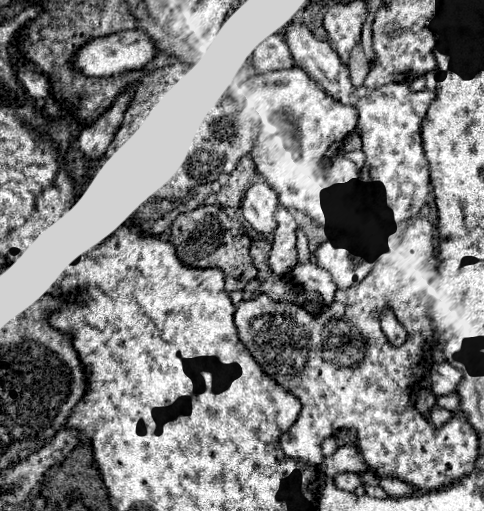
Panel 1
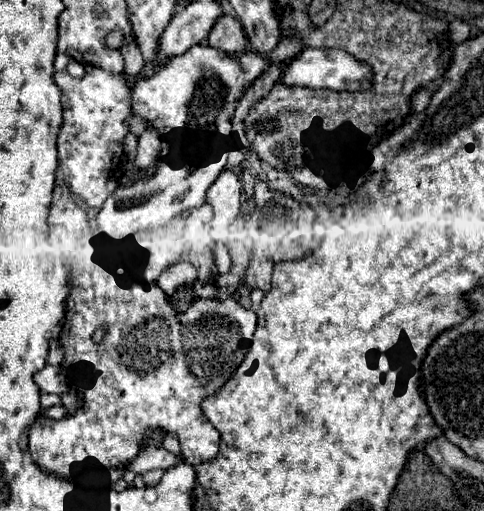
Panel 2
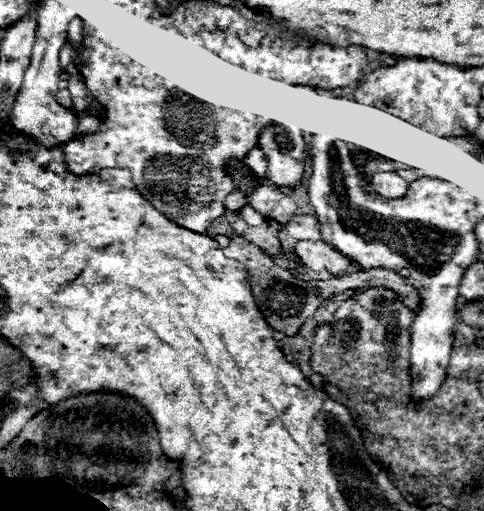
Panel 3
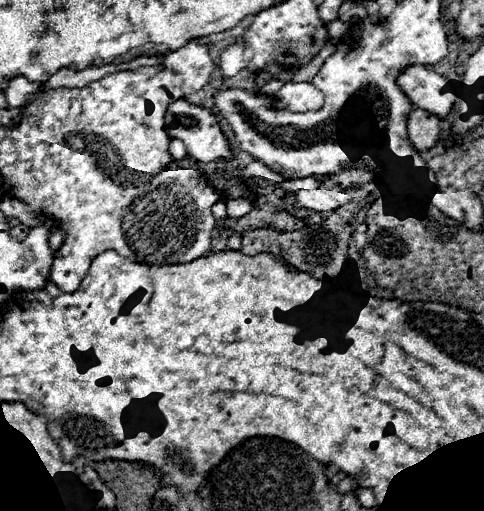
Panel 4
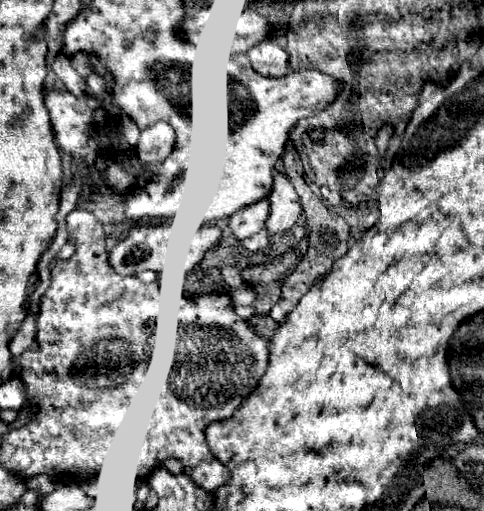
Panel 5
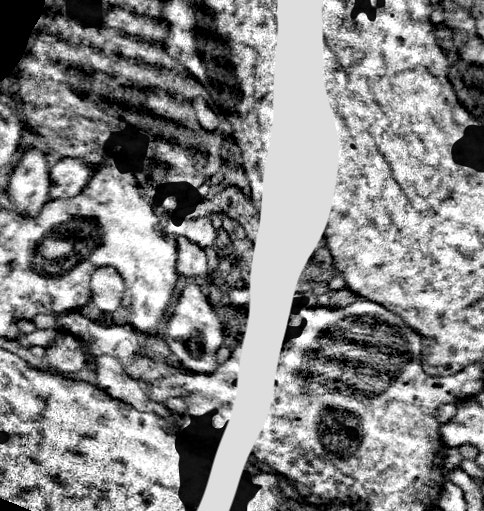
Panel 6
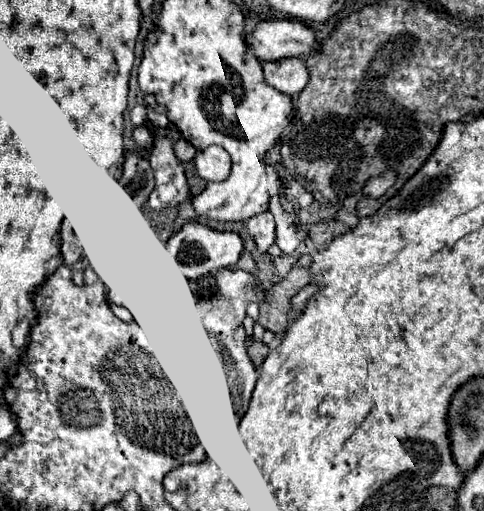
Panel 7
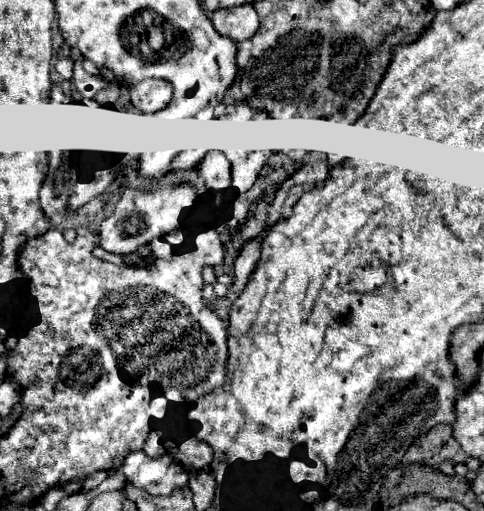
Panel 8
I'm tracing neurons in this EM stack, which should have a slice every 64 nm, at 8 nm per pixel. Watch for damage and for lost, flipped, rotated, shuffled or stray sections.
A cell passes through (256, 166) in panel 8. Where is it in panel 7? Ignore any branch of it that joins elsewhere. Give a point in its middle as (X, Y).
(287, 239)

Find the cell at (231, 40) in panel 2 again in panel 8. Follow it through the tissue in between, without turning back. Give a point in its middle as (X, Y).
(240, 23)

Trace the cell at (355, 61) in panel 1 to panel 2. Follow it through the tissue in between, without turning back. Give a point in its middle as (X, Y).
(134, 62)

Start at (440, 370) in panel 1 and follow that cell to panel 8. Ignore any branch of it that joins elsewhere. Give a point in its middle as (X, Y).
(7, 395)

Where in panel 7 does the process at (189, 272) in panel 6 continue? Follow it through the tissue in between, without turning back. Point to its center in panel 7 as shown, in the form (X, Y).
(260, 232)

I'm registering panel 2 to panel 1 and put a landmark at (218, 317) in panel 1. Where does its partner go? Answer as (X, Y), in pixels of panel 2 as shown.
(272, 323)

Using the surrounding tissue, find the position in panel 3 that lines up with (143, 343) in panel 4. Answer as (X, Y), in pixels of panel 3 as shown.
(94, 261)

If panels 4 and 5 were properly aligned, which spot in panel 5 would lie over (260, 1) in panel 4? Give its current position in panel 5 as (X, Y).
(42, 137)

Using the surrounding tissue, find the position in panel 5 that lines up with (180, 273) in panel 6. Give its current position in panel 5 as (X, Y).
(237, 211)

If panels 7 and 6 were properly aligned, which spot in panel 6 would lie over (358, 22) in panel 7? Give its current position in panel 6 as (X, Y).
(38, 98)

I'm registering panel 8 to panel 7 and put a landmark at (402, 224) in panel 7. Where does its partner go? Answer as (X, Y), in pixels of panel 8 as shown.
(364, 176)

